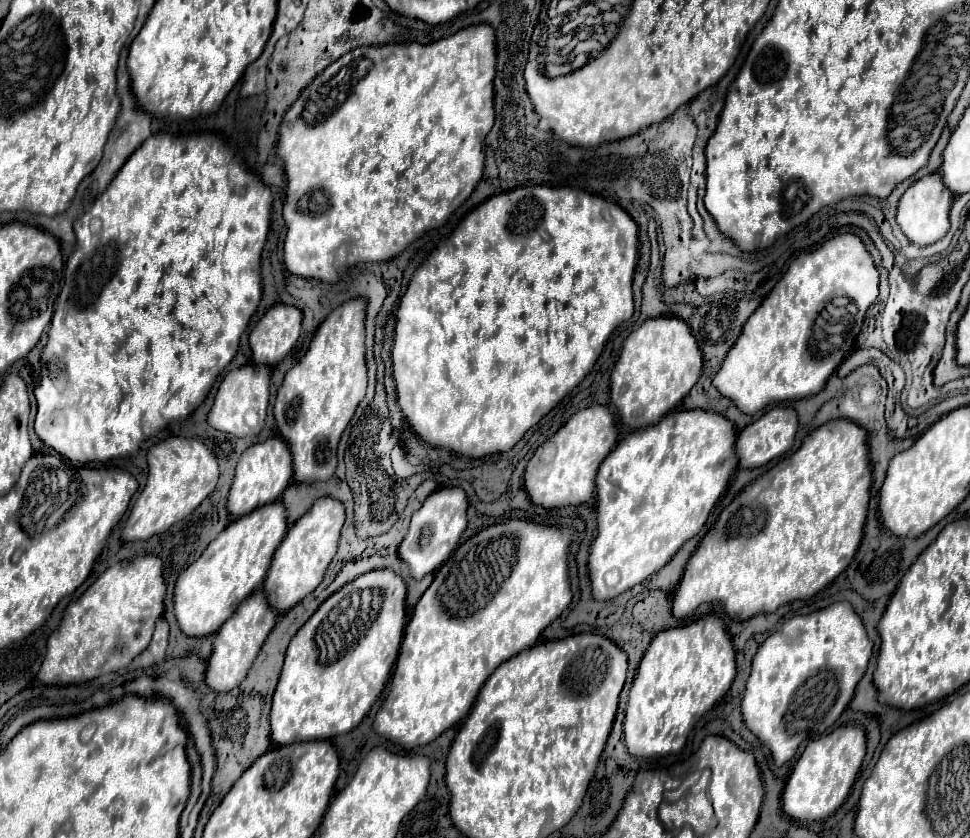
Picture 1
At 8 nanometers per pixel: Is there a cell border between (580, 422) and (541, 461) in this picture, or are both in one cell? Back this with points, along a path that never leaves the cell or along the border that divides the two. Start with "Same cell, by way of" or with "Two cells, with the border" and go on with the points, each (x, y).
Same cell, by way of (561, 455), (551, 466)

